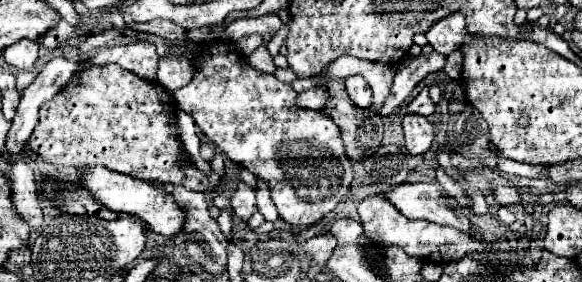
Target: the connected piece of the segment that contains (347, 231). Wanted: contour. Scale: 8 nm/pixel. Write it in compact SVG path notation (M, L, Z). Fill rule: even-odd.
M337 219L329 231L331 237L335 237L337 245L345 245L345 243L355 243L357 237L363 233L362 225L359 221L353 219Z

